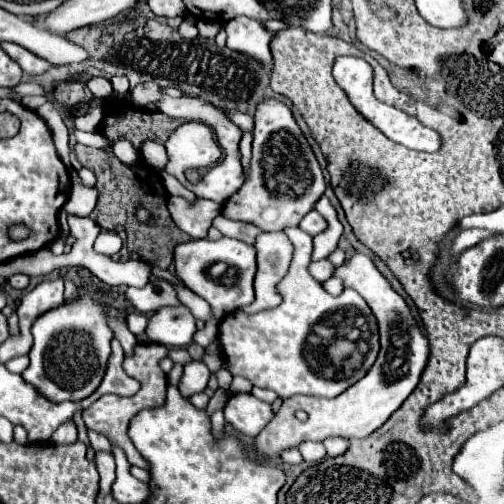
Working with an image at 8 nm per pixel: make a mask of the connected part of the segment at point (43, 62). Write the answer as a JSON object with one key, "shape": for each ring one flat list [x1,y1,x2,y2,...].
{"shape":[[1,43,1,47,9,53,9,57,13,57,13,59,19,63,19,67,21,67,27,75,43,75,45,71,49,71,49,69,53,67,47,59,31,53,29,49,25,49,25,47,21,47,21,45]]}

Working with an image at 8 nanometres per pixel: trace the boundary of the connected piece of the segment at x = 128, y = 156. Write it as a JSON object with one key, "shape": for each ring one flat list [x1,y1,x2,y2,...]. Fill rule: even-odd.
{"shape":[[125,139,117,141,117,145,113,145,113,153,115,153,121,161,125,161,127,165,133,163,133,161,137,161,137,151,135,151,133,145,131,145,129,141,125,141]]}

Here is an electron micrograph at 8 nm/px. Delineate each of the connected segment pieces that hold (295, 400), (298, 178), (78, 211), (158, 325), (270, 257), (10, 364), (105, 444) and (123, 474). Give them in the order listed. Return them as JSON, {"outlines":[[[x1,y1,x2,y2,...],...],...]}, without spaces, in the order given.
{"outlines":[[[355,253,341,267,337,267,335,275,341,277,347,287,353,287,375,313,381,333,379,357,363,379,359,379,355,385,351,385,345,393,341,393,335,399,309,397,309,395,295,395,285,399,273,421,253,439,255,451,261,457,277,459,285,449,297,447,301,441,325,441,327,437,343,437,343,439,369,437,409,397,409,393,419,383,421,371,427,365,427,357,429,357,427,337,419,331,403,297,391,289,389,281,377,271,377,267,367,255]],[[269,99,263,101,257,107,255,113,255,129,253,129,253,157,249,163,249,175,243,187,231,195,223,205,221,205,221,215,233,219,233,221,245,221,257,225,261,231,285,231,287,227,297,227,299,221,315,207,315,203,321,199,325,191,325,181,323,173,319,167,319,161,315,159,305,135,297,127,289,107,283,103]],[[73,185,73,191,69,195,69,201,63,205,63,211,67,215,79,215,87,217,97,203,97,191,93,187,83,187,83,185]],[[185,305,161,307,149,317,145,329,149,341,161,343,165,347,187,347,193,341,195,333,195,317]],[[261,233,255,243,257,249,257,275,255,275,255,301,243,309,243,313,259,313,263,309,271,309,281,305,281,293,277,291,279,281,287,275,291,259,293,259,293,243,285,237,285,233]],[[27,355,13,357,11,361,7,361,7,363,5,363,5,367,7,367,9,371,13,371,13,373,23,373,23,371,27,369,27,365,29,365,29,357,27,357]],[[89,431,89,441,93,443,93,449,95,451,109,451,111,453,111,443,107,437,95,433,95,431]],[[113,447,113,457,117,463,117,479,113,483,113,491,117,491,115,499,129,501,129,503,143,503,145,497,149,497,149,487,143,481,137,481,129,473,131,465,119,447]]]}

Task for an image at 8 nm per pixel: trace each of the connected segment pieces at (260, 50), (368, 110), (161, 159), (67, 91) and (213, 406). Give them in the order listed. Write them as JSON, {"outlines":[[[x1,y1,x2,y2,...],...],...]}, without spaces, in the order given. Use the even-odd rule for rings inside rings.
{"outlines":[[[235,17,233,21,223,25,227,33,227,47,231,51,243,53,263,67,273,63,271,53,269,53,269,41,273,33,263,29,261,21,253,21,249,17]],[[337,57,335,59,333,70,333,77,337,81,337,85,347,93,351,105,367,119,371,121,373,127,377,127,385,137,389,137,395,143,405,145,407,149,415,149,415,151,437,151,441,145,441,139,437,135,437,131,425,127,421,121,417,121,415,117,403,113,401,109,389,107,381,101,377,101,373,94,373,69,363,59,355,59,355,57]],[[153,143,153,145,145,145,143,147,143,157,145,157,145,161,151,165,151,167,155,167,155,169,165,169,165,165,167,165,167,153,165,153,165,147,163,145,159,145,159,143]],[[65,81,55,89,53,97,55,97,57,103,67,103,67,105,73,107,73,105,77,105,81,101,89,101,89,97,93,97,93,95,89,93,85,83,81,83,81,81]],[[219,388,215,391,214,395,211,397,208,406,206,408,206,413,210,417,214,411,217,409,224,408,225,403,227,402,227,399,229,398,229,395,231,395,231,392,228,390,223,390]]]}

